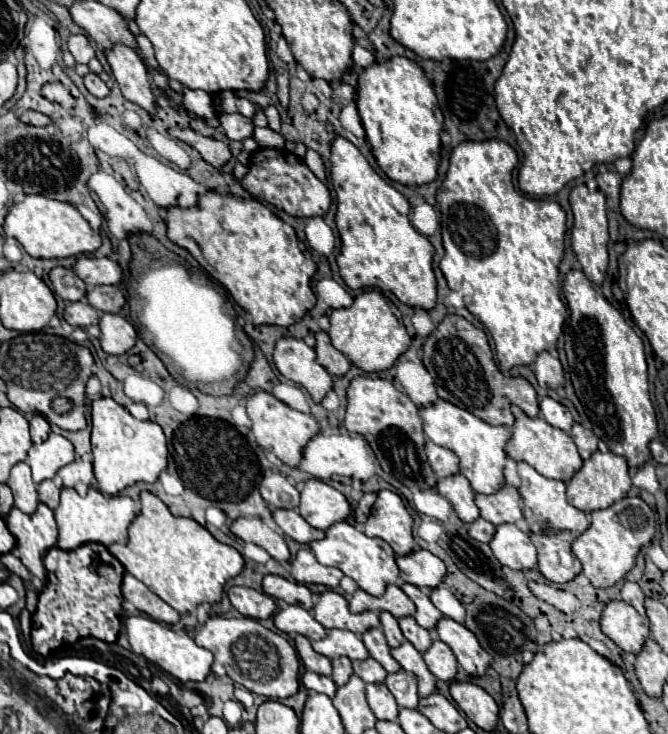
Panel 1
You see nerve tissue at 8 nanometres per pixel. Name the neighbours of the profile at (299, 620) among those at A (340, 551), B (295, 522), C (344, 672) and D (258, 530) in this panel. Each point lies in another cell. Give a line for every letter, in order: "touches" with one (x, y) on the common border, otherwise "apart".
A: apart
B: apart
C: apart
D: apart

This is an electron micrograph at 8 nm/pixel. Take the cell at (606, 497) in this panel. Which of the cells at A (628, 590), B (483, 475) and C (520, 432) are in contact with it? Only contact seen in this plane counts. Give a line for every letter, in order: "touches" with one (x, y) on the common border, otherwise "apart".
A: apart
B: apart
C: touches (575, 471)

